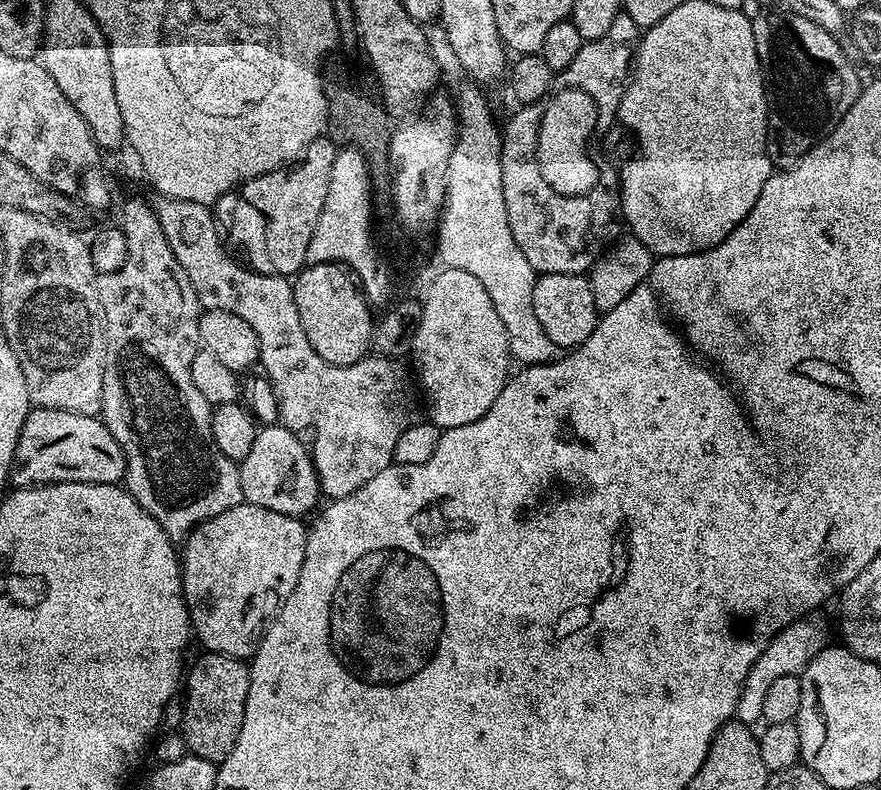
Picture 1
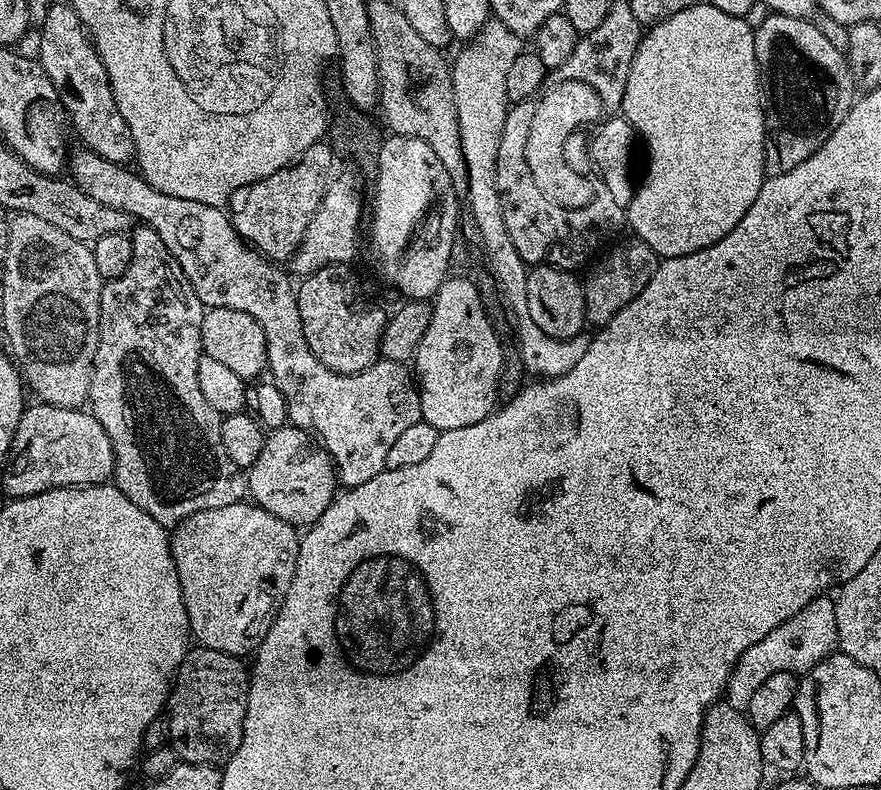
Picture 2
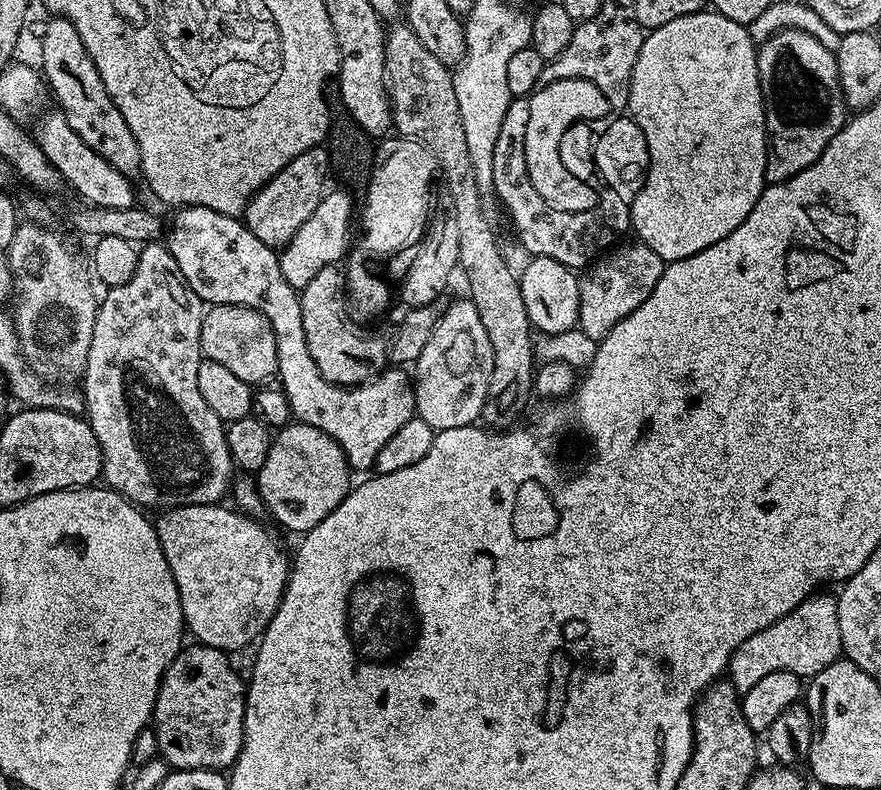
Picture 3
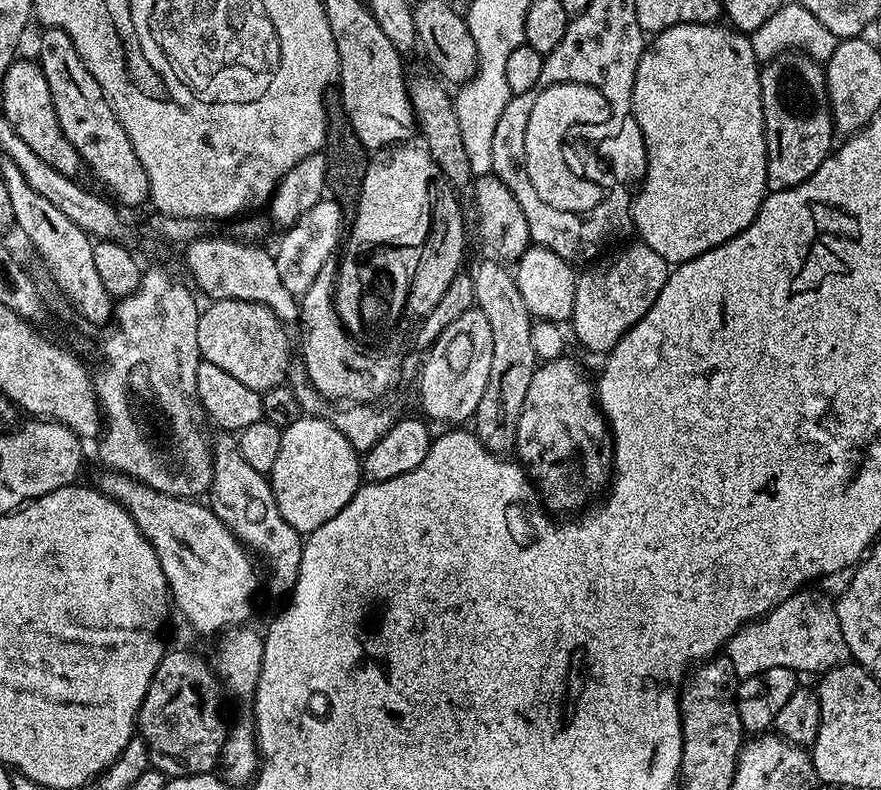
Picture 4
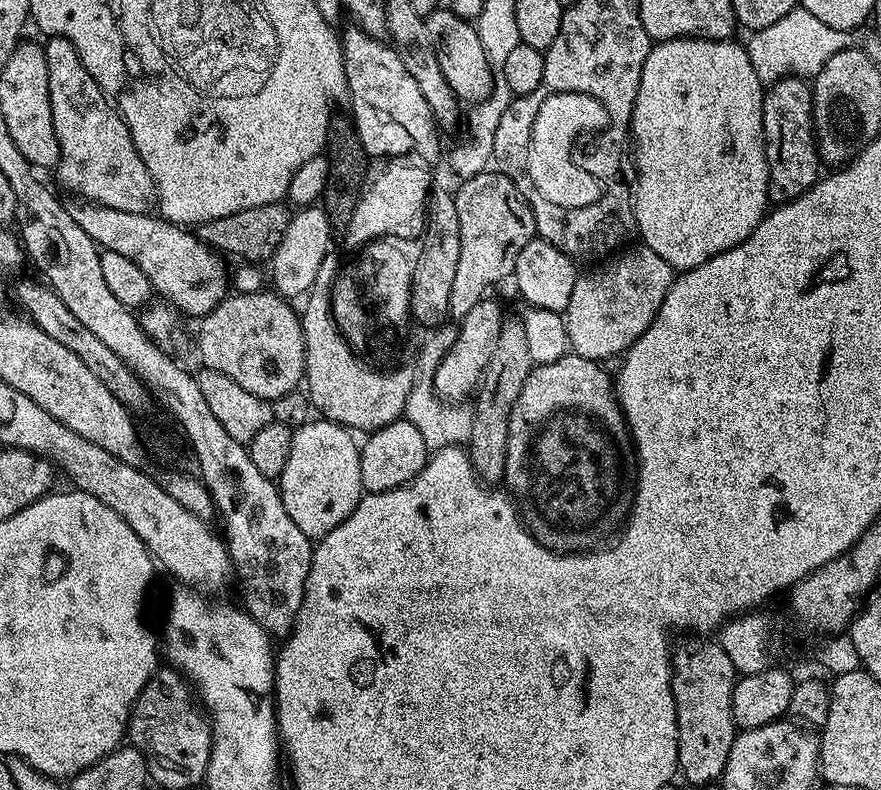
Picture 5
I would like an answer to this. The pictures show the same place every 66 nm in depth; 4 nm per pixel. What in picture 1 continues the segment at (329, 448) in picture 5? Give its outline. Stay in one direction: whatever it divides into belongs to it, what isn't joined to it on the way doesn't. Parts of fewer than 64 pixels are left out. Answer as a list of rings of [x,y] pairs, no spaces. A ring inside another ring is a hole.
[[[283,426],[261,427],[254,438],[254,446],[250,446],[250,454],[239,461],[238,467],[244,499],[254,506],[304,518],[312,507],[317,507],[316,499],[321,499],[320,483],[308,447],[290,429]]]

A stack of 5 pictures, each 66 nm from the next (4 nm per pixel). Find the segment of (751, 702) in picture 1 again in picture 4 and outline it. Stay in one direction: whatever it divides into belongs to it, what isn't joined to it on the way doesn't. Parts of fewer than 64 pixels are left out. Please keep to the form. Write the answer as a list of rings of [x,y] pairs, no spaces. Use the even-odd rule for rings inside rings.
[[[802,597],[786,599],[762,619],[744,624],[728,640],[724,654],[739,679],[772,669],[822,674],[851,659],[849,647],[838,626],[835,603],[826,598]]]

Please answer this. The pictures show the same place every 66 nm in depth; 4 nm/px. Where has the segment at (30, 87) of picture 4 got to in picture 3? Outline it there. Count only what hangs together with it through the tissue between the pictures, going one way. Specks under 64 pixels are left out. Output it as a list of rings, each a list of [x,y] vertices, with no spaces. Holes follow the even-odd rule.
[[[59,110],[45,111],[43,115],[35,121],[34,139],[36,145],[46,154],[50,166],[58,170],[61,181],[65,185],[69,184],[78,195],[80,200],[89,205],[98,207],[108,207],[110,210],[122,210],[131,208],[137,203],[136,192],[132,189],[133,181],[129,177],[123,176],[115,166],[106,162],[74,130],[70,130],[70,122],[66,122],[63,112]]]

